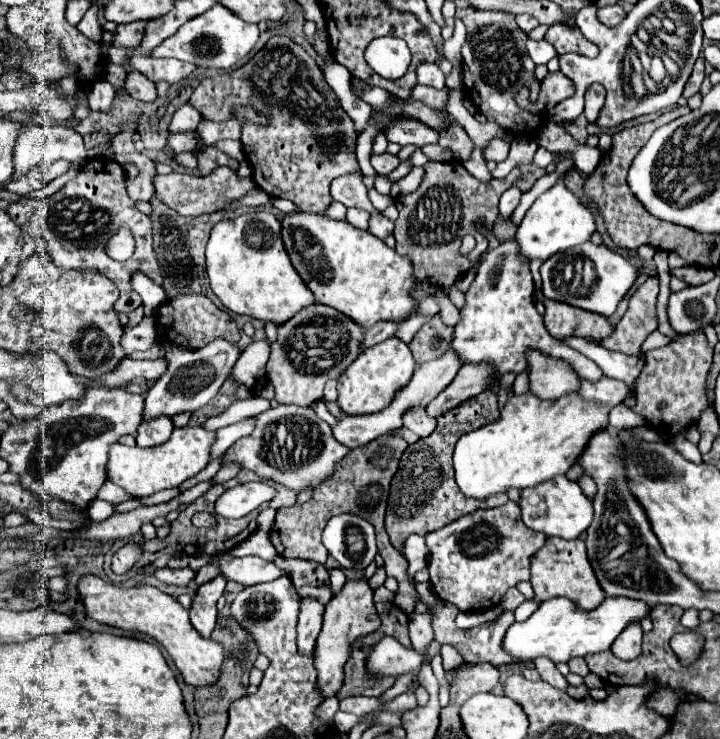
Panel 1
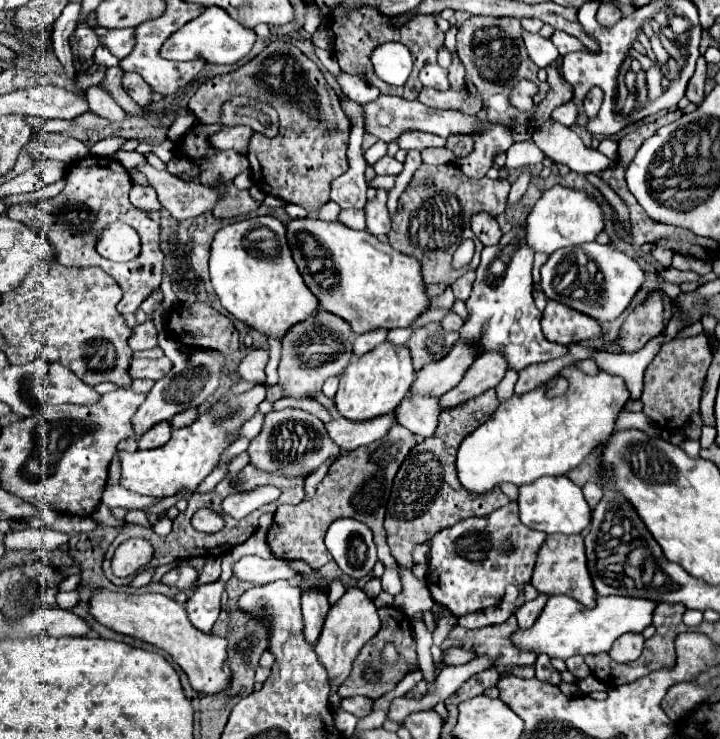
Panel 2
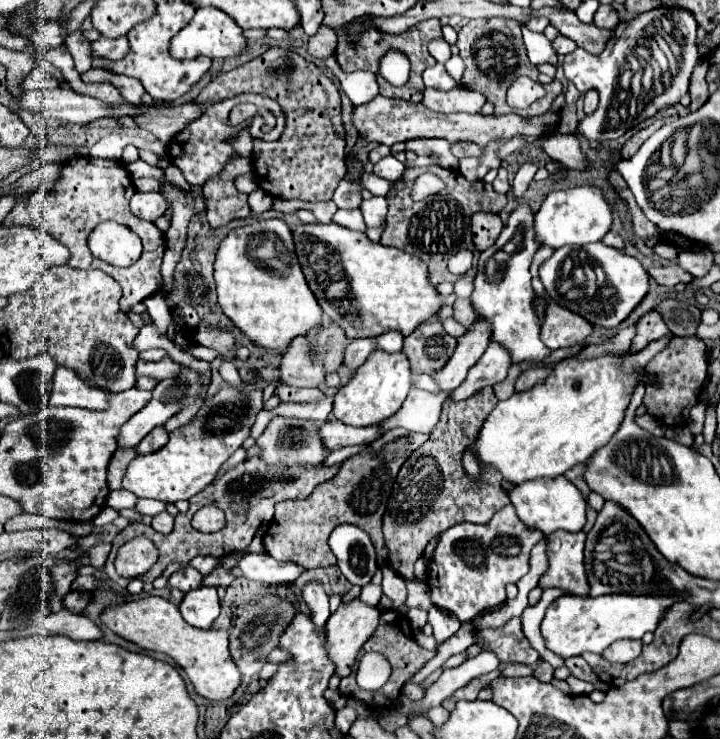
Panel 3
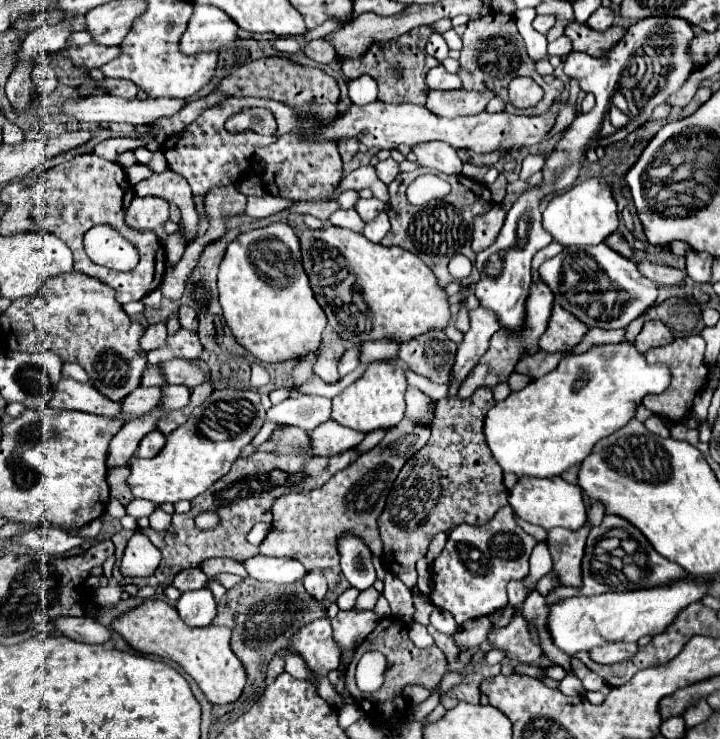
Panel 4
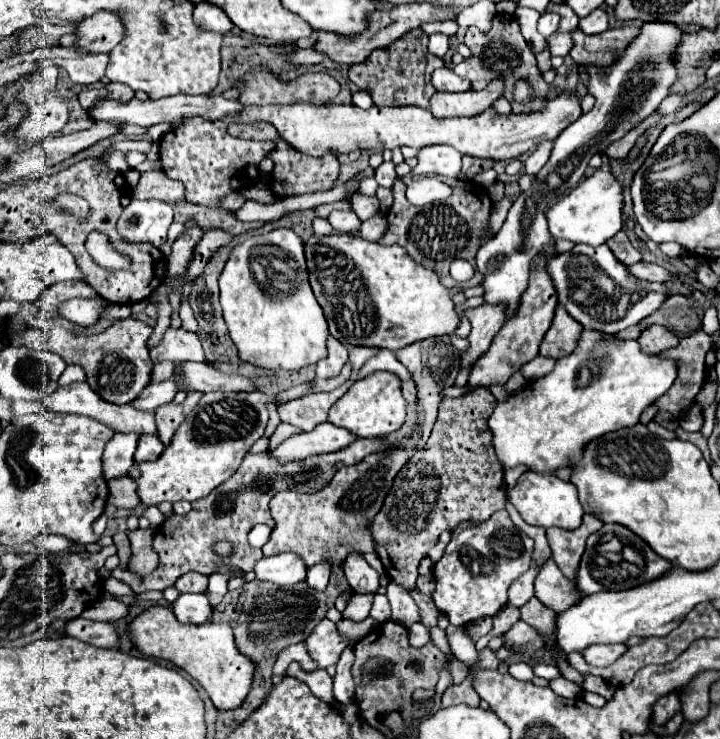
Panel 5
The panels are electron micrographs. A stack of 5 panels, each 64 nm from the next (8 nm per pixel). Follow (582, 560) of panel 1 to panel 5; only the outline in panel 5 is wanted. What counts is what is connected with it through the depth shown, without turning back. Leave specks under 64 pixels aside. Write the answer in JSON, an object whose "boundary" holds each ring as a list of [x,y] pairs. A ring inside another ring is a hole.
{"boundary":[[[584,514],[582,524],[576,530],[562,530],[562,528],[548,528],[548,544],[552,548],[552,560],[558,564],[558,568],[570,578],[576,578],[576,568],[580,564],[580,558],[584,554],[586,540],[592,532],[600,530],[602,522],[596,520],[596,516]]]}

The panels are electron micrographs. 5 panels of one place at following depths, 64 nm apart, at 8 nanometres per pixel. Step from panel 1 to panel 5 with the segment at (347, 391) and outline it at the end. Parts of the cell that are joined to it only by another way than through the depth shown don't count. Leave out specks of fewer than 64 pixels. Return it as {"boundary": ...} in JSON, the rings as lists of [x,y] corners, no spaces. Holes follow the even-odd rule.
{"boundary":[[[374,372],[358,382],[330,408],[328,422],[346,428],[358,438],[384,438],[404,424],[406,400],[400,392],[400,378],[390,372]]]}

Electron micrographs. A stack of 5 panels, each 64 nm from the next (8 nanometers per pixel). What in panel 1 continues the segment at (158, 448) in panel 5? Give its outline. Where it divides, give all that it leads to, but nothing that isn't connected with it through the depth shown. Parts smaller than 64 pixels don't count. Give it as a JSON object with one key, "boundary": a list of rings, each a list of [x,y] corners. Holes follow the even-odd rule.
{"boundary":[[[160,416],[152,422],[142,422],[140,428],[138,428],[138,434],[136,434],[136,442],[140,448],[150,448],[150,446],[158,446],[158,444],[164,444],[170,434],[174,430],[174,424],[170,418],[166,416]]]}

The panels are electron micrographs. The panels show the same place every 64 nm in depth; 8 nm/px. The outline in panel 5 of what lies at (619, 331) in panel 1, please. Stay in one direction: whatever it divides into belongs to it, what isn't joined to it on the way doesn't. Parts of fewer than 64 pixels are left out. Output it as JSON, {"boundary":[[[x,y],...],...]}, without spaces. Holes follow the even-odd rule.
{"boundary":[[[654,324],[654,326],[650,326],[648,330],[642,332],[642,336],[638,338],[638,342],[640,342],[640,346],[642,346],[644,352],[648,352],[648,354],[658,354],[658,352],[664,352],[664,350],[674,348],[680,340],[678,340],[676,334],[672,334],[672,332],[666,330],[664,326]]]}

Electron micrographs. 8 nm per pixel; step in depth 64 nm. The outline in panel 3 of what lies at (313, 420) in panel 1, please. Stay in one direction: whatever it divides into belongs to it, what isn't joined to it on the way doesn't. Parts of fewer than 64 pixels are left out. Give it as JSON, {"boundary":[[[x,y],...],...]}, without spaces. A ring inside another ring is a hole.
{"boundary":[[[274,418],[264,430],[264,434],[258,438],[256,446],[262,450],[260,456],[270,464],[320,464],[326,458],[326,452],[316,432],[318,432],[318,426],[308,420]]]}

